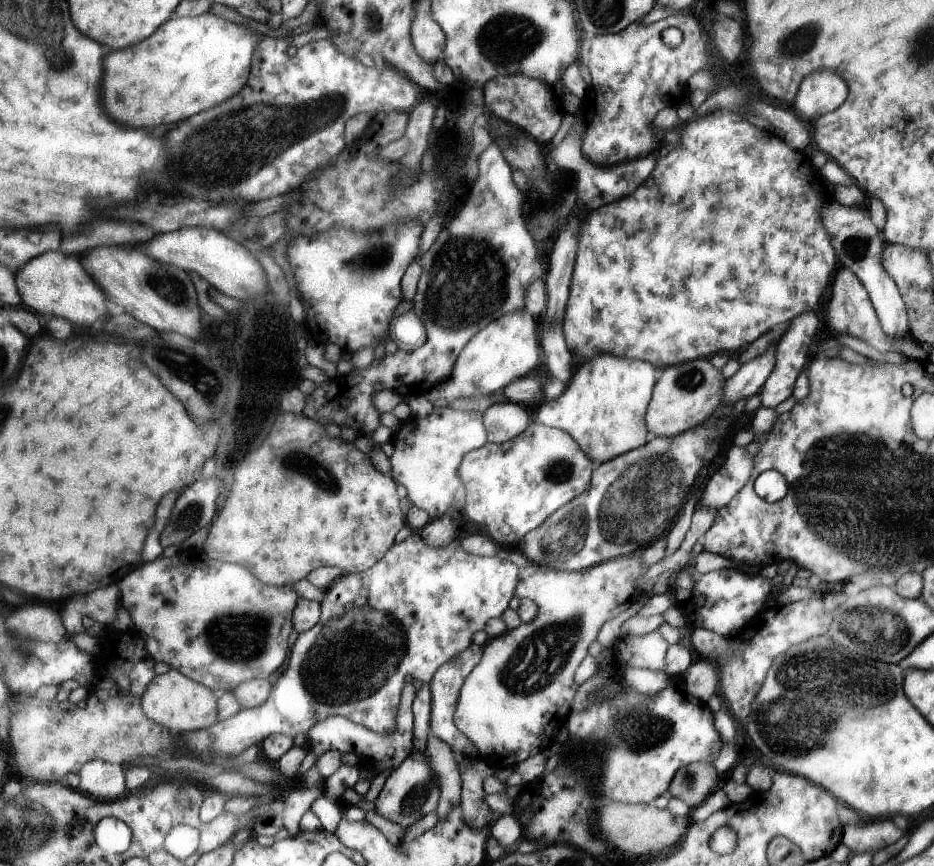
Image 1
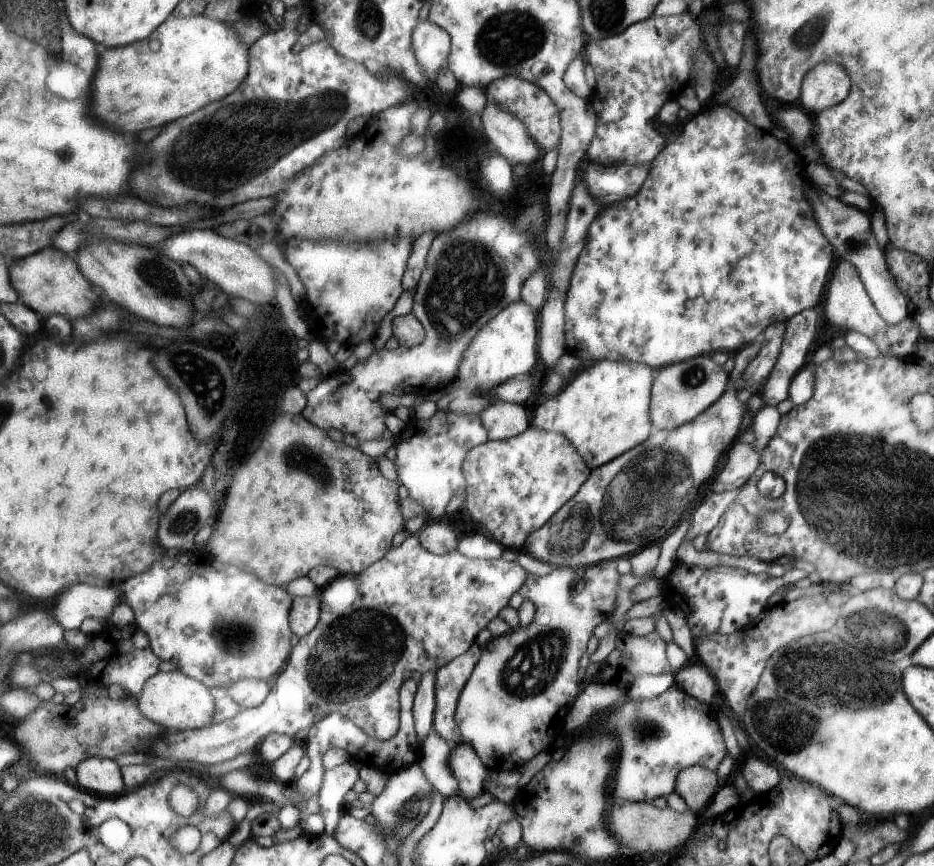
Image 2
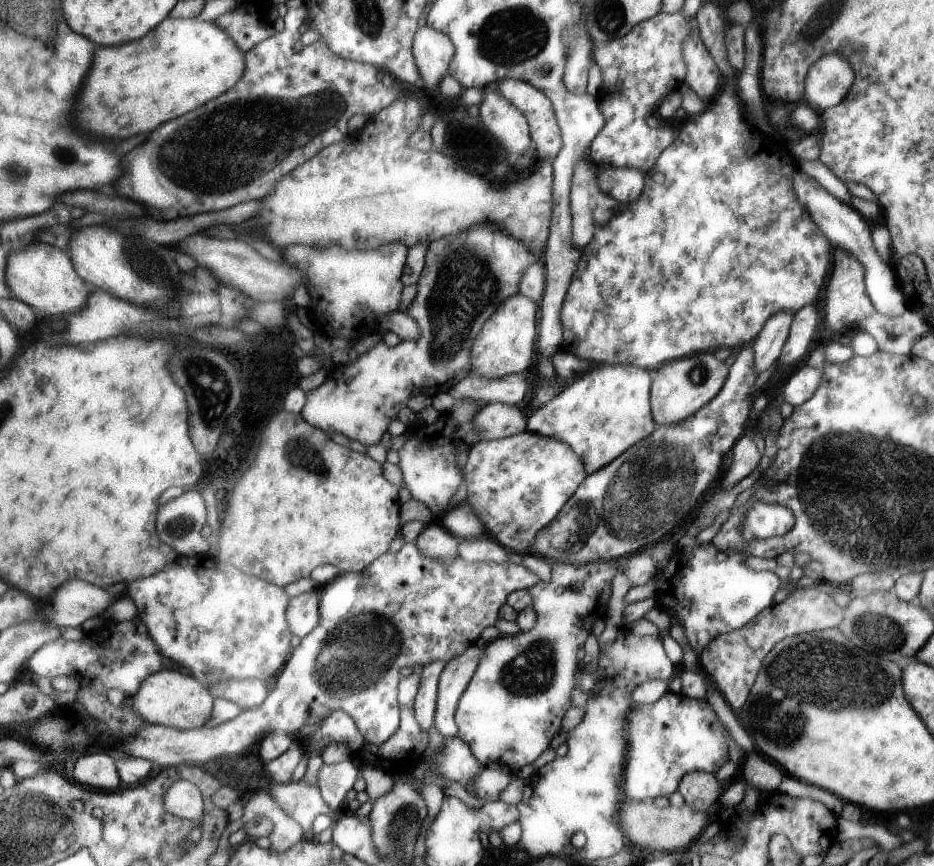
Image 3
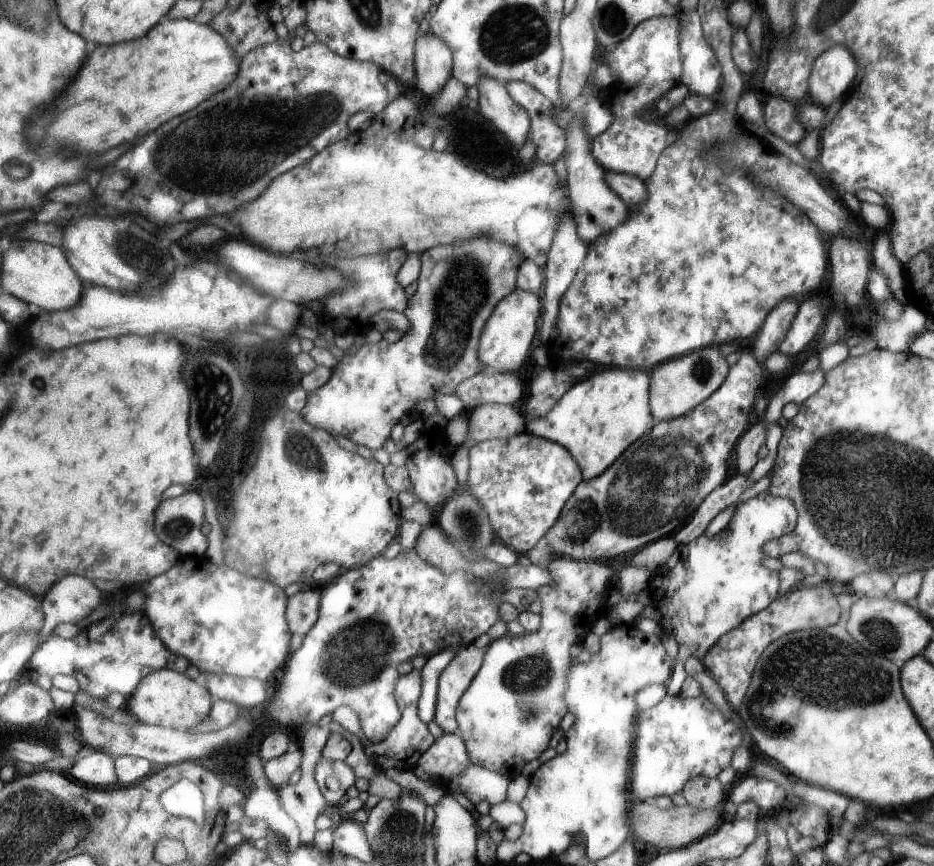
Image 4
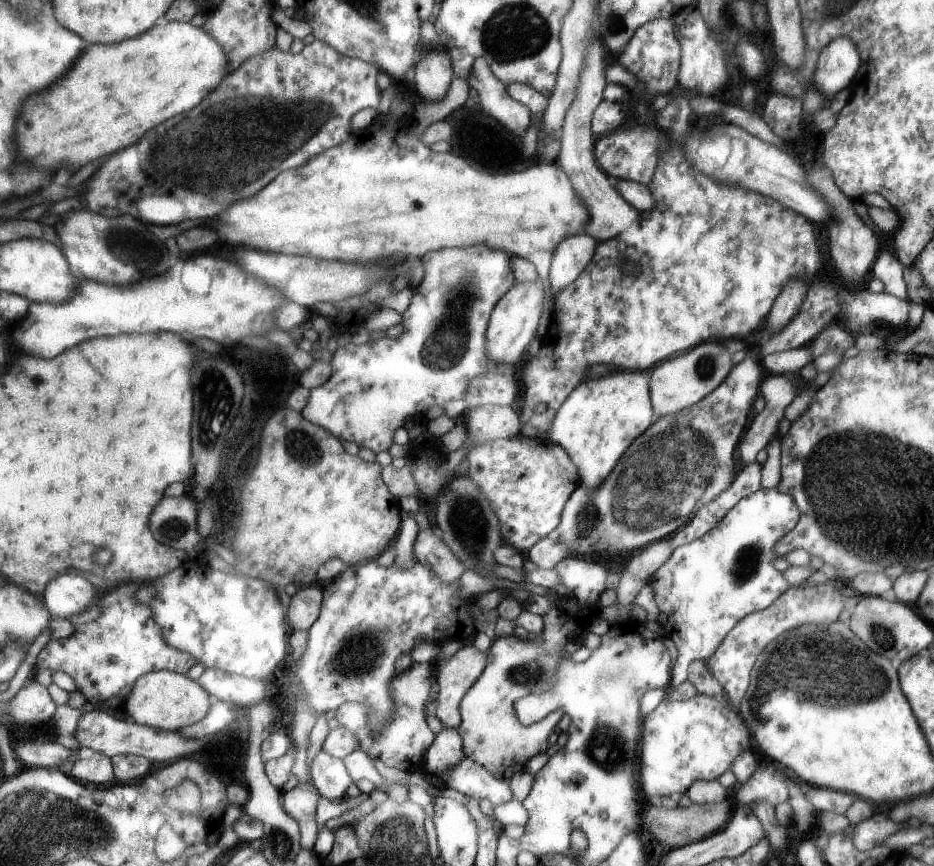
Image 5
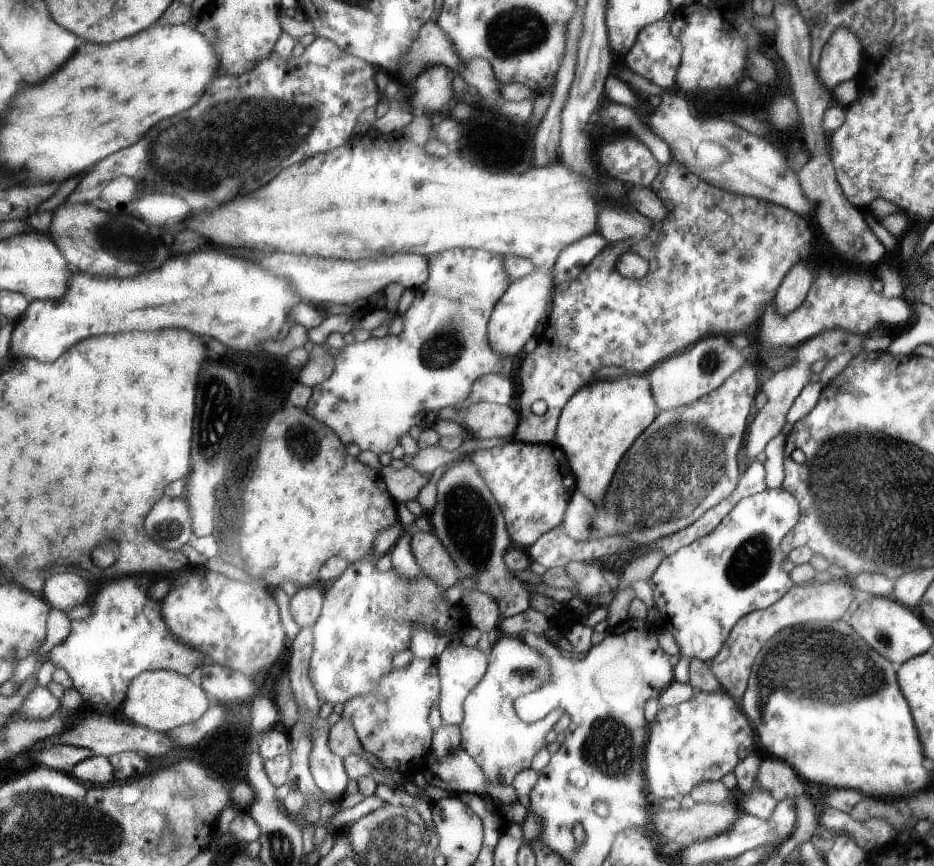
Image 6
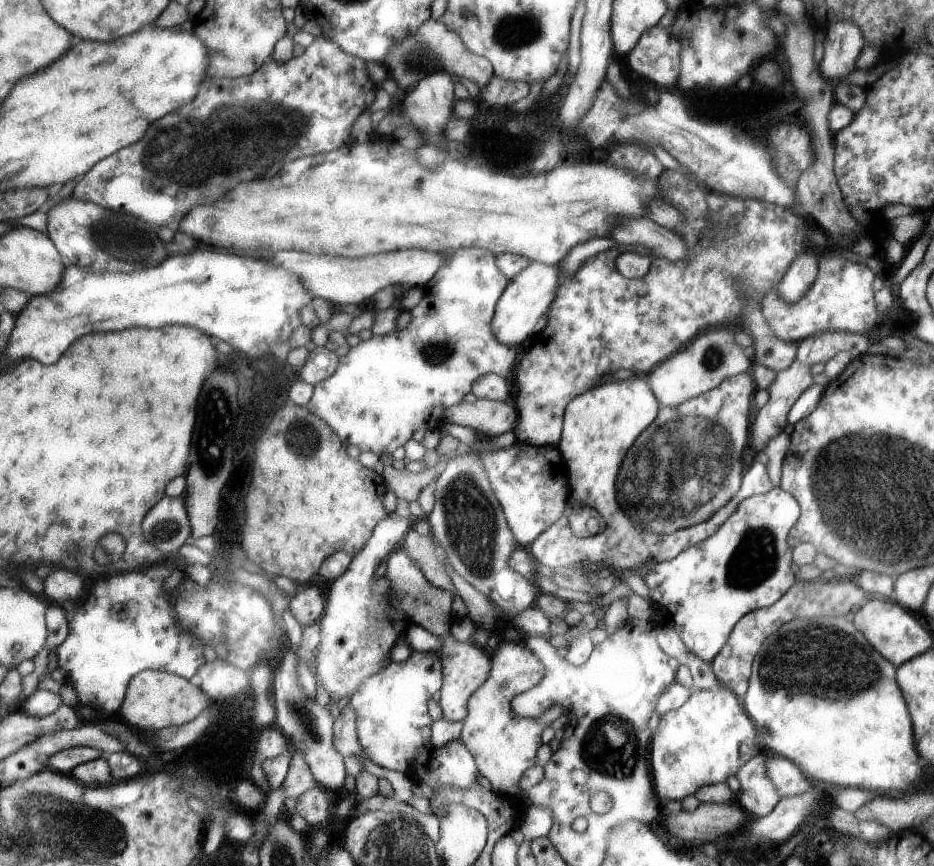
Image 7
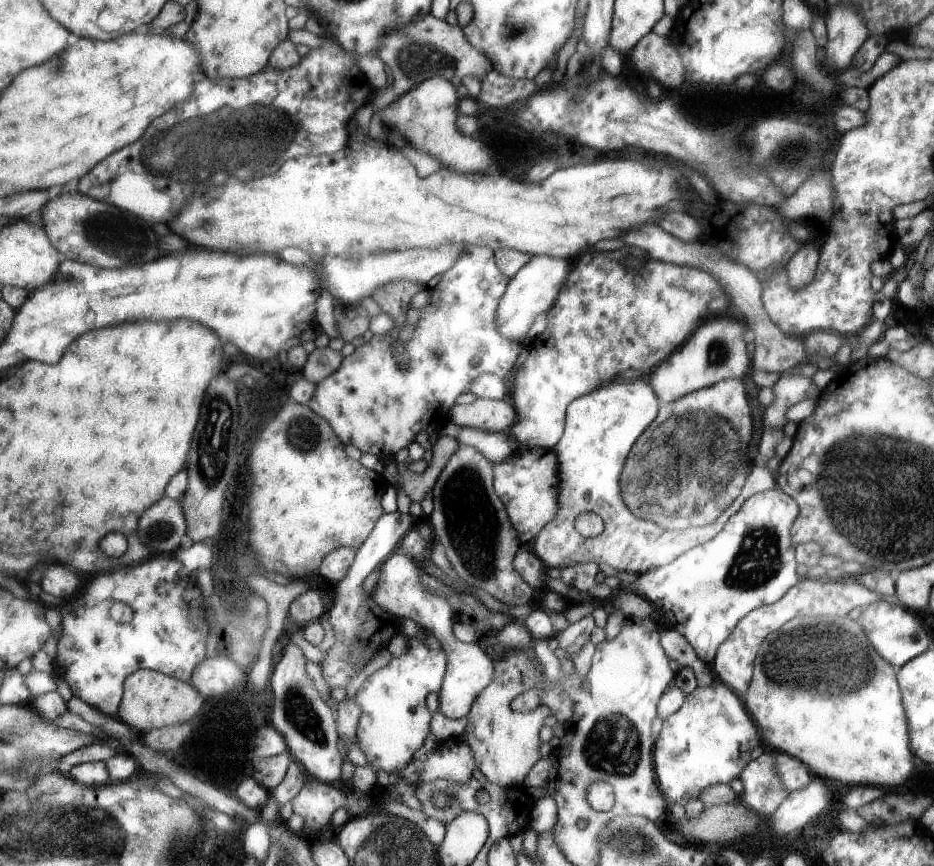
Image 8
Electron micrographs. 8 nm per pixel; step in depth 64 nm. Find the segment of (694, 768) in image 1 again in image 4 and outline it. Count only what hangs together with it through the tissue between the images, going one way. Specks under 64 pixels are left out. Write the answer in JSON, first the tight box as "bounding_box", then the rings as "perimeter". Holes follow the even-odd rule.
{"bounding_box":[681,777,723,809],"perimeter":[[[693,777],[687,780],[681,792],[686,804],[698,809],[710,809],[717,806],[723,798],[723,786],[717,779]]]}

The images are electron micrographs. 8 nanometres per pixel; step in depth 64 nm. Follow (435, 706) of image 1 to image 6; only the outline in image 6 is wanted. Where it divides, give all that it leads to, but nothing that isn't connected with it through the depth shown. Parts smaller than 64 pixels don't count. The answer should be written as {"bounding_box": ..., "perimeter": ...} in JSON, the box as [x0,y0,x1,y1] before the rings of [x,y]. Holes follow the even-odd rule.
{"bounding_box":[435,643,487,726],"perimeter":[[[462,643],[450,647],[447,645],[435,658],[438,665],[438,679],[441,681],[441,692],[436,700],[441,720],[446,725],[459,726],[463,718],[462,702],[470,690],[481,680],[487,670],[487,653],[479,652],[476,647],[467,647]]]}

